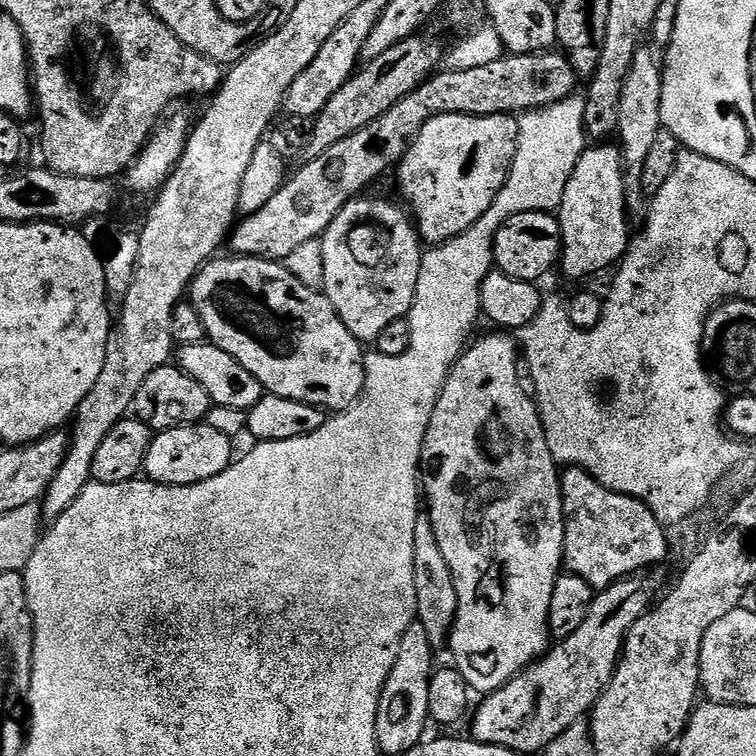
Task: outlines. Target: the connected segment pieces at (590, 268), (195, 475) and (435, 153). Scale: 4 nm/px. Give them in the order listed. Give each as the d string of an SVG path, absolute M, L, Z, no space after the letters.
M600 142L595 146L585 147L584 153L578 158L578 166L574 166L574 174L570 174L570 182L566 182L566 194L562 194L562 202L558 209L562 233L558 268L572 280L584 280L595 272L604 272L608 267L611 269L619 265L630 243L630 231L628 232L630 213L628 199L624 196L624 163L620 160L619 147L612 145L611 148L610 145L608 142Z
M207 422L157 431L146 454L143 475L156 484L194 486L198 482L206 482L206 478L214 478L232 465L232 444L233 437L214 430L214 426Z
M503 112L489 116L431 116L404 151L394 172L404 195L403 203L414 217L421 241L432 246L444 244L470 230L470 226L490 210L490 202L498 198L498 190L502 190L510 174L517 150L518 119L515 115Z

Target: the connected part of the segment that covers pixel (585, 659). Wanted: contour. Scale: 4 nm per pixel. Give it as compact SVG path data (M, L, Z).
M637 574L627 580L620 580L608 588L597 591L592 598L590 614L586 614L586 622L574 630L574 634L563 637L559 642L553 643L548 651L536 661L529 664L524 671L519 672L510 682L506 682L498 690L487 693L480 704L480 709L471 717L471 739L478 742L490 742L494 746L510 746L510 750L522 750L525 754L532 752L543 753L570 726L581 723L595 708L600 695L608 688L616 666L620 663L620 654L624 650L624 637L653 607L652 584L643 580L643 575Z

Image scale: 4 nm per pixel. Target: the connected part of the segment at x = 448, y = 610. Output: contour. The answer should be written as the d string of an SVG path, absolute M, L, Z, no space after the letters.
M422 514L414 526L414 591L418 593L417 621L426 630L426 638L430 638L433 649L449 643L452 627L458 614L458 590L454 590L454 574L450 574L450 566L446 566L446 557L438 547L438 537L434 535L434 526Z

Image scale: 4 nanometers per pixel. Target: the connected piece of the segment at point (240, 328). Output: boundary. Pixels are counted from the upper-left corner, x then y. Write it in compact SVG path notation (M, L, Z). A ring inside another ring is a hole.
M232 254L229 257L229 260L220 260L221 258L209 260L196 273L190 285L190 302L202 318L205 337L211 343L217 344L222 350L226 350L226 354L230 354L230 358L237 360L246 370L250 370L250 374L254 374L254 378L258 378L258 382L263 386L265 393L290 398L294 402L306 402L315 408L324 409L325 413L328 414L346 411L360 397L364 389L364 358L366 352L365 349L360 349L363 348L361 341L357 340L354 334L350 334L350 330L344 325L342 318L338 318L338 314L332 303L328 301L328 297L324 295L323 291L298 282L298 278L294 278L294 274L290 274L290 270L284 267L283 263L275 260L261 260L259 256Z

